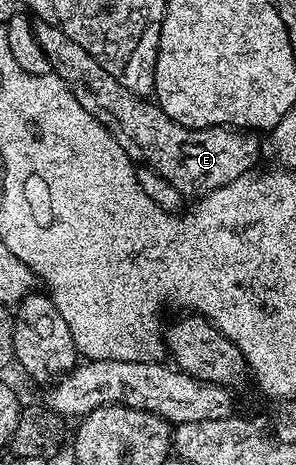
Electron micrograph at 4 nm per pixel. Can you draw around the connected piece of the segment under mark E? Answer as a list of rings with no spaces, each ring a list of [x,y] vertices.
[[[37,21],[34,25],[34,36],[42,52],[46,52],[51,73],[57,74],[66,83],[70,88],[71,97],[76,103],[82,104],[86,112],[90,112],[92,121],[102,124],[103,130],[114,136],[116,143],[124,149],[125,155],[133,163],[143,164],[158,176],[164,177],[180,196],[209,194],[214,188],[222,188],[249,173],[253,169],[252,165],[259,160],[259,133],[237,130],[230,126],[211,126],[201,130],[186,128],[170,120],[170,116],[166,116],[166,112],[162,112],[162,108],[157,106],[155,101],[145,100],[141,95],[132,94],[122,88],[122,84],[118,84],[118,80],[114,80],[114,76],[110,76],[110,72],[106,72],[106,68],[102,68],[102,64],[98,64],[98,60],[94,60],[94,56],[90,56],[86,48],[82,48],[82,44],[74,44],[74,40],[70,40],[70,36],[66,36],[66,32],[60,29],[59,25]]]

